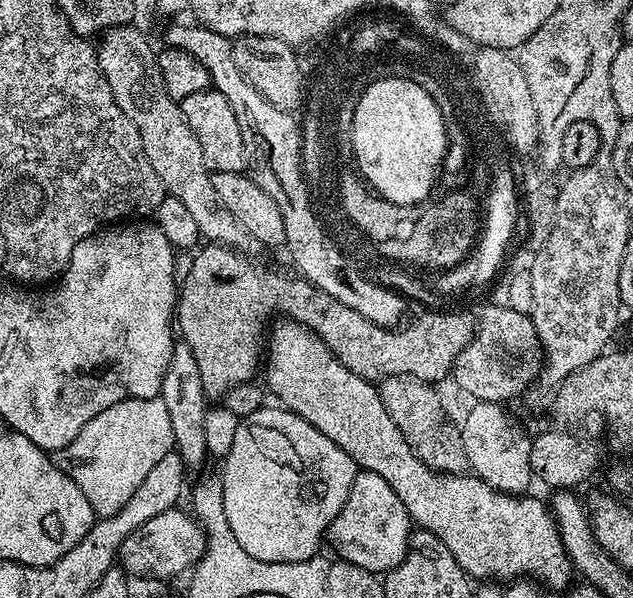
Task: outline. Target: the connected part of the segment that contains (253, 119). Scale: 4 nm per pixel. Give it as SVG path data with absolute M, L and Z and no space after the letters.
M183 23L168 24L171 26L167 29L166 44L172 49L189 51L193 59L201 59L205 71L209 71L211 88L221 91L221 95L229 99L229 107L233 107L233 115L237 115L237 123L241 123L241 140L245 143L247 156L246 172L257 183L257 187L261 187L261 191L265 191L265 195L269 195L269 199L281 207L287 240L285 252L295 264L294 272L304 277L310 285L325 291L325 295L333 295L337 303L353 307L357 315L365 315L365 319L378 325L398 326L404 320L405 301L398 294L391 296L356 277L344 264L342 257L339 257L339 253L328 244L323 233L320 233L319 225L312 221L311 213L307 212L307 200L302 187L302 135L296 114L269 103L269 99L265 99L265 95L261 95L261 91L257 91L257 87L245 79L241 67L237 67L237 59L233 59L232 38L198 23L179 24Z

